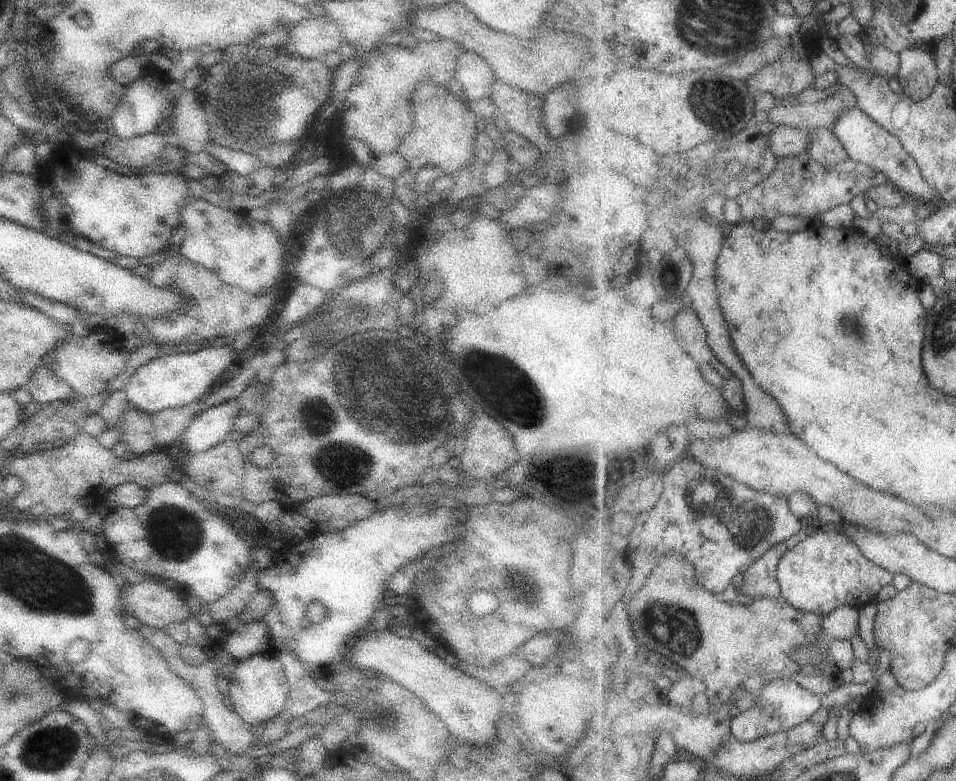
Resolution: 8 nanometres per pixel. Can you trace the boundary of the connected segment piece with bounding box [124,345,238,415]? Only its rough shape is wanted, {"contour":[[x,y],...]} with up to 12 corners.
{"contour":[[232,346],[138,367],[129,405],[155,415],[205,399],[234,364]]}

